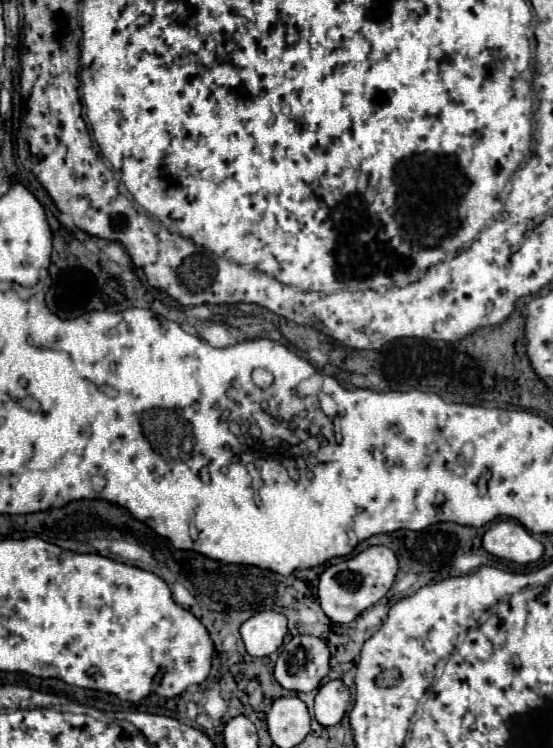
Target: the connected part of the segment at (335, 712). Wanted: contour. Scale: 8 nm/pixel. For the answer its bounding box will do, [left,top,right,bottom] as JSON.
[315,681,351,727]

